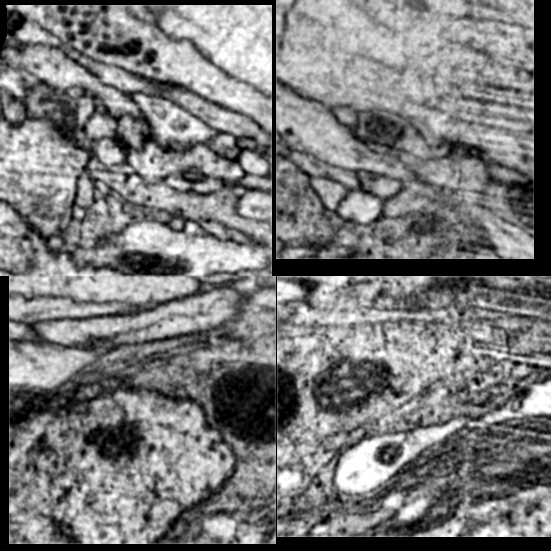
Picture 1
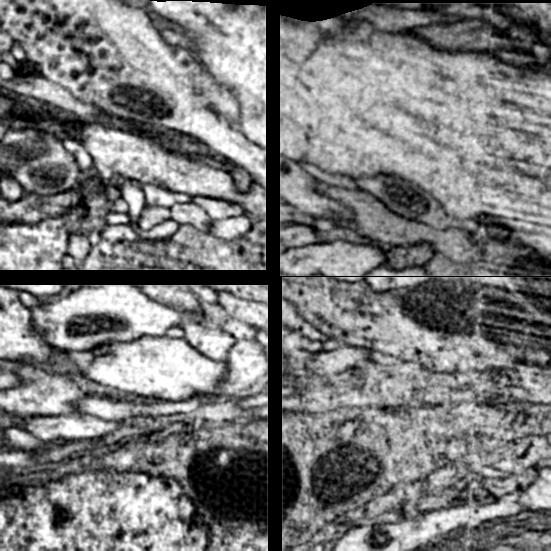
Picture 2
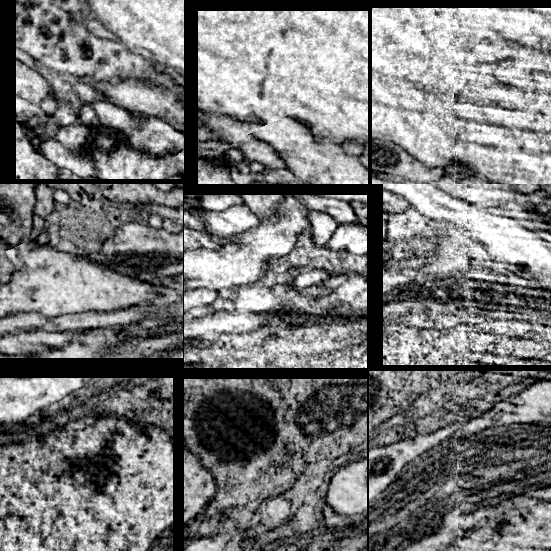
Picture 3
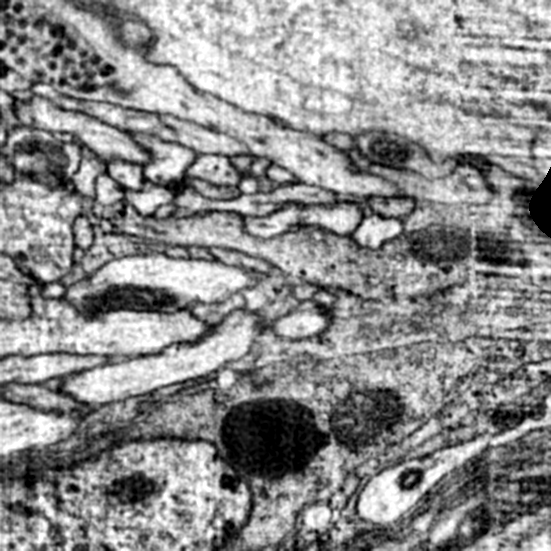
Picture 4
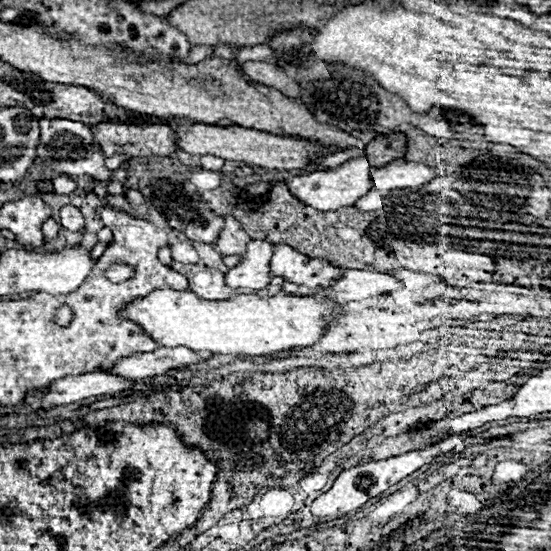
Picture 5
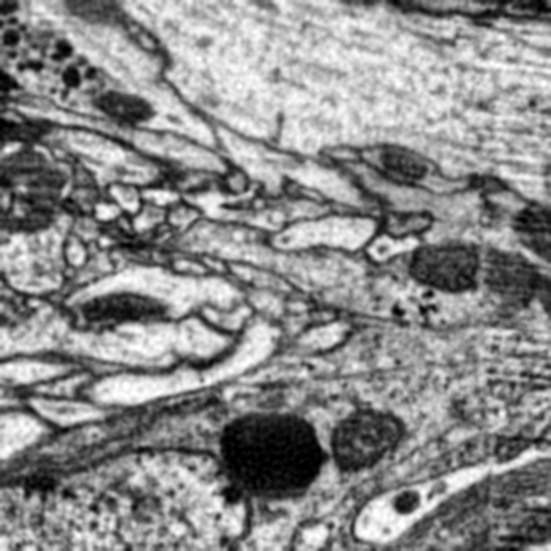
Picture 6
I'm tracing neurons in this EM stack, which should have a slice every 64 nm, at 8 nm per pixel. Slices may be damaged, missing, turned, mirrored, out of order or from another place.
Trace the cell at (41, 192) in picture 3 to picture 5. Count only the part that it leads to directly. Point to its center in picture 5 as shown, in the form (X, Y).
(71, 218)

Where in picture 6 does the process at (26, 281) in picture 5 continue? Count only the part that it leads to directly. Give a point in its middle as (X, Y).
(146, 292)

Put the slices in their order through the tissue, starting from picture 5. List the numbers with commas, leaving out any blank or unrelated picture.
5, 2, 6, 4, 1, 3

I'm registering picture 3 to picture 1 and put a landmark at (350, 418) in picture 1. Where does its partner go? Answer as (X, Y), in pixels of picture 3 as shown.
(336, 445)

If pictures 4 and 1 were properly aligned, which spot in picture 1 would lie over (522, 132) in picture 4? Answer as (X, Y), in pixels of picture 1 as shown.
(519, 123)

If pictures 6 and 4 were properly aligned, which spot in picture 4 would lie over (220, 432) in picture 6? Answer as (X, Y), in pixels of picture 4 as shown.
(218, 420)

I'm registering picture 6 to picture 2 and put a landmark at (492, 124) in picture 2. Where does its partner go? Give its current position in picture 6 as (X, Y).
(481, 80)

